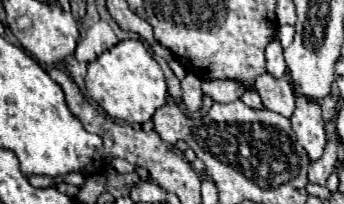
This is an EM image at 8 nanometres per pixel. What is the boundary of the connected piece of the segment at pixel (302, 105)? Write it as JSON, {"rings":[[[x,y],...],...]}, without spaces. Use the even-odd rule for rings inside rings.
{"rings":[[[286,72],[286,76],[288,76],[288,80],[294,88],[294,96],[296,96],[296,110],[290,118],[292,130],[296,132],[298,140],[300,140],[302,148],[308,152],[310,160],[318,160],[324,152],[324,146],[326,146],[322,108],[316,100],[298,92],[298,86],[294,84],[294,80],[290,78],[288,72]]]}

